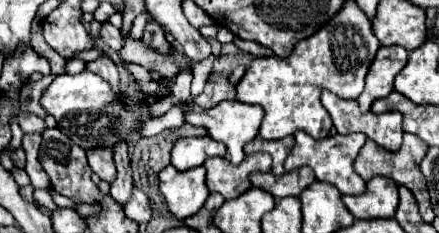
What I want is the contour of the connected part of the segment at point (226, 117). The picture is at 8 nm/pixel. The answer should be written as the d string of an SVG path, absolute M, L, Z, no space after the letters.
M225 100L225 102L209 108L209 110L203 110L195 104L191 104L185 120L193 126L203 126L213 140L223 142L227 146L227 160L231 164L239 164L245 158L243 146L259 134L259 126L261 126L261 120L263 120L263 108L255 106L255 104L243 104L243 102L237 102L237 100Z

